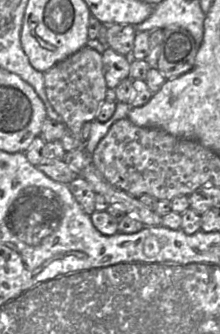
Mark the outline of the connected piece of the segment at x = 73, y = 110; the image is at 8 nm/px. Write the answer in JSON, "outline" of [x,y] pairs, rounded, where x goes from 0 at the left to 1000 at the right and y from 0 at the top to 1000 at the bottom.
{"outline":[[[386,138],[205,216],[200,260],[227,314],[282,350],[305,392],[368,422],[377,374],[436,359],[482,302],[491,257],[468,216],[464,162]]]}

